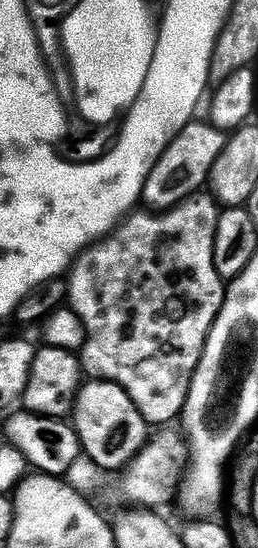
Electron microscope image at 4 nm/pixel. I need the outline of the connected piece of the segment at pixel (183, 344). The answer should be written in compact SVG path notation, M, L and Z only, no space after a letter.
M194 194L181 204L166 207L166 212L161 212L158 216L152 216L151 213L140 212L140 210L134 211L120 221L108 236L80 253L74 259L67 273L67 300L108 300L109 302L109 304L105 304L105 312L101 312L101 324L97 324L97 320L93 320L93 328L85 331L85 341L89 343L89 352L80 349L79 359L82 369L90 377L109 380L112 384L120 386L129 395L131 402L137 407L146 424L150 426L169 424L172 420L174 423L180 417L181 409L185 404L186 391L190 385L190 376L196 370L197 362L200 359L197 355L197 348L202 351L205 348L201 342L201 336L206 339L209 337L209 333L205 331L205 324L211 324L209 320L216 322L217 317L213 312L219 315L225 298L226 285L223 283L223 277L215 270L213 261L213 235L217 232L219 205L212 195L201 195Z

